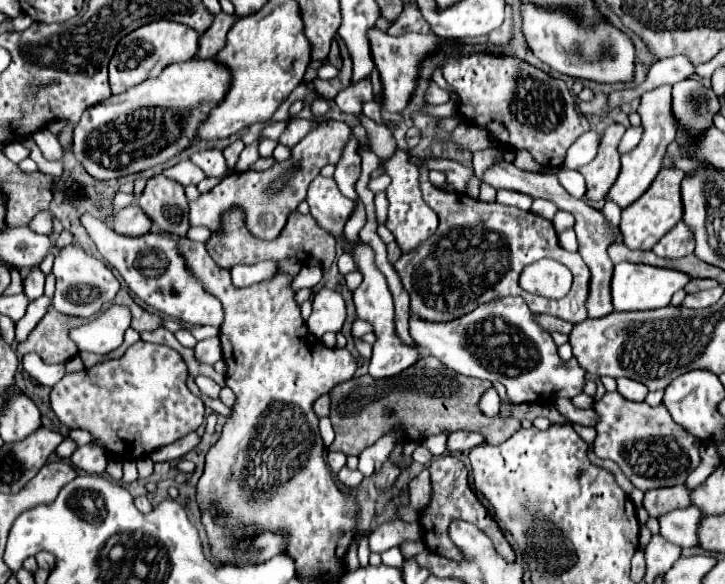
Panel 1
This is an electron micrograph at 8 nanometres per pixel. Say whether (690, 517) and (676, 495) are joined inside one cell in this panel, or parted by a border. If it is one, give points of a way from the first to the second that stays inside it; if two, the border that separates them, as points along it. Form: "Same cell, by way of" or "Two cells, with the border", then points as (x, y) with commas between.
Two cells, with the border (659, 519), (661, 516), (669, 515), (671, 512), (678, 511), (678, 509), (688, 508), (692, 505)

